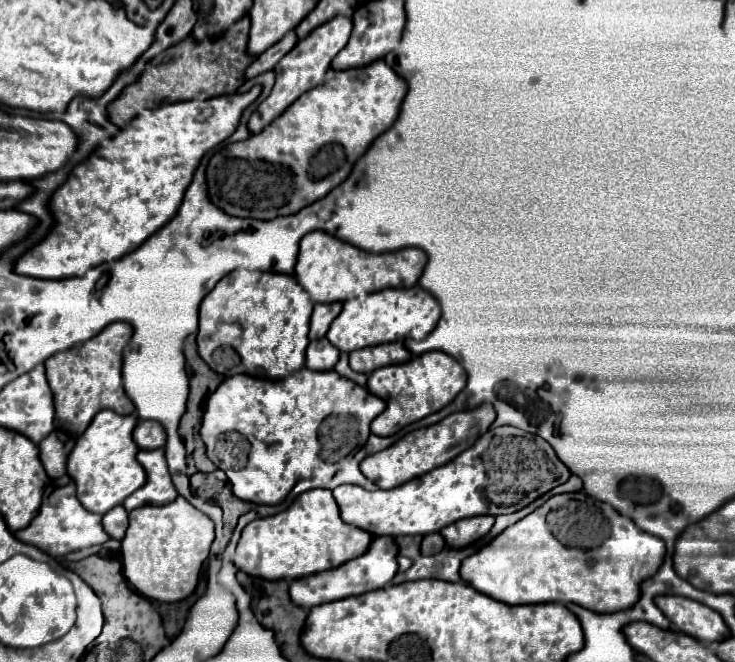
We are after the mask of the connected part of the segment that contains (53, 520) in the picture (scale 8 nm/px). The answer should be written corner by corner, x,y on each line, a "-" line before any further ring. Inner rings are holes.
65,475
61,479
51,481
45,487
43,505
39,509
39,515
25,529
17,531
15,537
19,541
25,541
29,545
43,549
51,557
63,557
63,555
69,555
73,551
81,551
81,549
87,549
93,545
103,545
105,541
109,541
111,537
105,533
101,519
103,519
101,515
85,511
85,507
81,507
81,501
75,495
73,479
69,479

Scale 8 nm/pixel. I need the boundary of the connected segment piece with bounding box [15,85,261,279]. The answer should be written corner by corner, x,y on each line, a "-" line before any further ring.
253,85
245,93
145,109
117,137
99,145
85,163
77,165
67,183
55,191
51,213
57,225
45,241
17,261
15,271
39,279
65,279
135,251
173,219
201,157
237,129
243,109
259,93
261,85

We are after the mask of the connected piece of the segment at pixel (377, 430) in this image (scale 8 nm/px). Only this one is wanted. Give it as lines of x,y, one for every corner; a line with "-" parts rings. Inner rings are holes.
429,351
425,355
413,355
407,363
379,367
369,375
367,389
373,395
385,399
387,407
381,415
377,415
377,419
373,419
371,431
381,437
401,431
405,425
415,423
445,407
451,399
455,399
455,395
465,387
465,383
465,369
459,365
459,361
455,361
451,355
445,355
443,351

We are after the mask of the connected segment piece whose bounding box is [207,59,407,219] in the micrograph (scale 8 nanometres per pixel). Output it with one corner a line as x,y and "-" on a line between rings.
377,59
365,67
339,71
339,77
335,69
329,69
329,75
325,75
325,83
321,87
301,95
301,99
297,99
293,107
287,107
273,123
269,123
269,127
265,127
265,131
245,141
229,143
211,157
207,167
211,201
235,217
275,219
279,215
293,215
309,203
323,199
333,187
349,177
353,163
367,151
373,139
393,125
405,93
405,79
395,73
385,59

